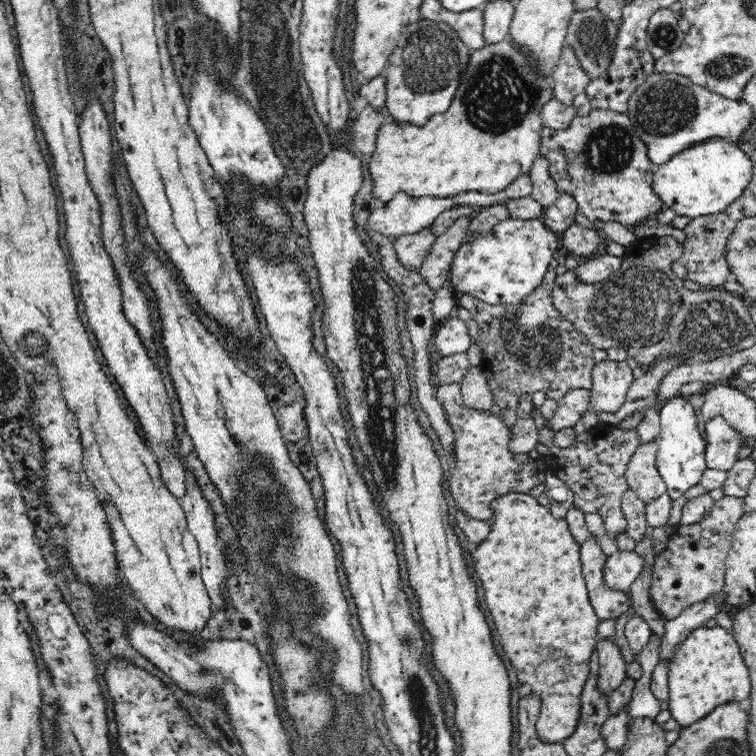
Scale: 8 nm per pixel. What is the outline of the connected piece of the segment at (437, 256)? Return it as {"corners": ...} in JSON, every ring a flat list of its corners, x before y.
{"corners":[[459,217,444,233,435,238,428,258,424,260,419,272,434,292,438,288,450,289,448,270,453,264,454,254,458,252,458,248,470,232,469,224,472,217]]}

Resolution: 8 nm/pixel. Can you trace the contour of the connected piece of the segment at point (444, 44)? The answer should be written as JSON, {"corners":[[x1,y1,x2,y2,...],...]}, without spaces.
{"corners":[[420,19,406,27,381,74,385,78,385,107,390,120,398,125,422,127,434,114,447,112,470,56,458,33,446,23]]}

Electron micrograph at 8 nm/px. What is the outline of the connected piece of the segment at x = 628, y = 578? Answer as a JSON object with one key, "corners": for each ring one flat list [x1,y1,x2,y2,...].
{"corners":[[617,551,606,559,603,577,607,588,626,592,640,576,645,562,634,551]]}

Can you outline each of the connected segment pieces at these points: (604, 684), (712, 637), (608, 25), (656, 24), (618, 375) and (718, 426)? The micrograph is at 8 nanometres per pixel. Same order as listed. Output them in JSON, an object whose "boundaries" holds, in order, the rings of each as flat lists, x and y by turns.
{"boundaries":[[[603,639,598,642,595,649,598,654,598,690,601,694,612,694,627,677,622,653,616,640,614,642]],[[716,624,692,629,671,658,668,686,668,709,682,728,698,722,720,704,746,700,751,694,749,668,731,631]],[[598,8,578,11,567,28,565,45,574,50,590,80,598,78,611,66,618,22,608,21]],[[669,9,658,10,649,20,647,46,655,60,662,59,679,50,685,34,678,26,678,14]],[[625,361,597,362,591,372,590,405,596,411,616,412,632,384,632,369]],[[720,415,714,416,705,424,707,435,706,467,728,471,738,461,738,451,747,441,736,432]]]}

